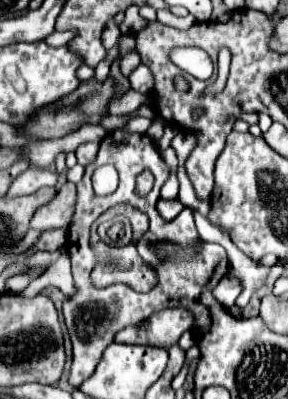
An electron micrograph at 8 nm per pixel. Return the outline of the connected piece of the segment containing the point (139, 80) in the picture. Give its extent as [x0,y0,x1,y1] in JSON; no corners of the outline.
[128,64,154,94]

